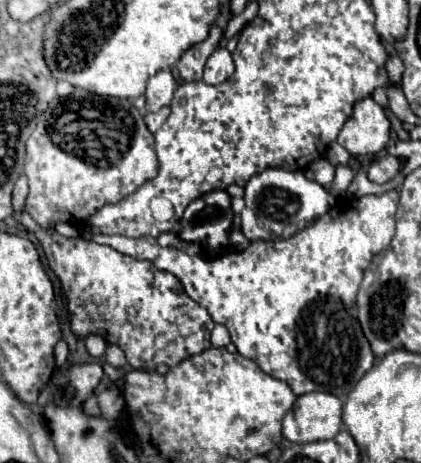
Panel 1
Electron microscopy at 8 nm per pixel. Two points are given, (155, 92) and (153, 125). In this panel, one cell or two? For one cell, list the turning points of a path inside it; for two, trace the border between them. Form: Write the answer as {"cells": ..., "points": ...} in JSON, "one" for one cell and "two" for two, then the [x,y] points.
{"cells":"two","points":[[144,113],[155,113],[156,111],[160,111],[162,107],[170,106]]}

